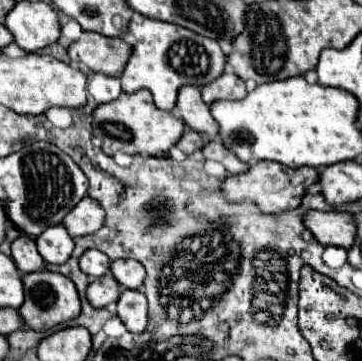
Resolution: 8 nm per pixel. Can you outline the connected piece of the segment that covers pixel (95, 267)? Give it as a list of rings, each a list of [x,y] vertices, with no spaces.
[[[88,249],[80,257],[80,269],[90,277],[102,277],[110,273],[110,259],[98,249]]]

